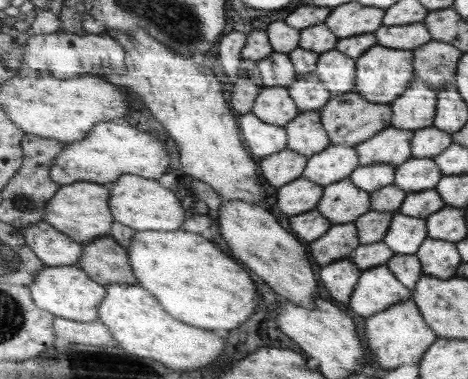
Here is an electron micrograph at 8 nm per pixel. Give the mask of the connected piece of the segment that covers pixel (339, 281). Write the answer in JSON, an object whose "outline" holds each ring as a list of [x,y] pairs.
{"outline":[[[346,258],[323,266],[319,271],[319,277],[322,278],[327,293],[333,299],[336,299],[338,303],[348,305],[360,273],[361,271],[357,265]]]}

